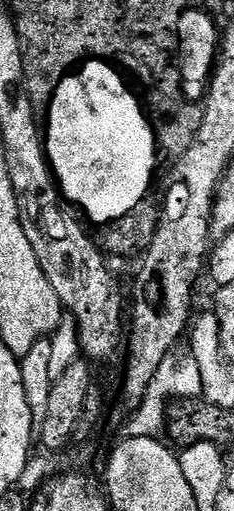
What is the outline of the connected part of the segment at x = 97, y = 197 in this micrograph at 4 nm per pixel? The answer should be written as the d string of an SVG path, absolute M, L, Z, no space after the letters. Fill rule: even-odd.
M89 65L89 69L83 70L79 76L61 84L53 107L53 153L48 159L60 192L68 200L70 197L93 221L110 223L132 214L148 195L153 168L158 168L159 162L149 130L145 128L140 114L137 114L132 98L121 89L117 77L113 77L105 65ZM75 100L81 100L83 105L78 107L77 117L71 117L68 111Z

